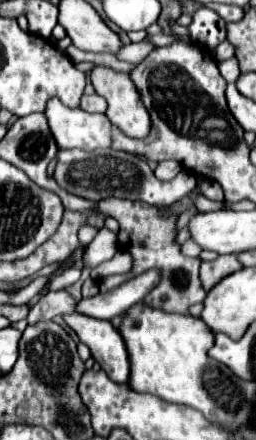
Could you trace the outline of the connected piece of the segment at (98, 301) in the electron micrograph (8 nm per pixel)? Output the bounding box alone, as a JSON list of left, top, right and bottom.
[75,270,159,320]

